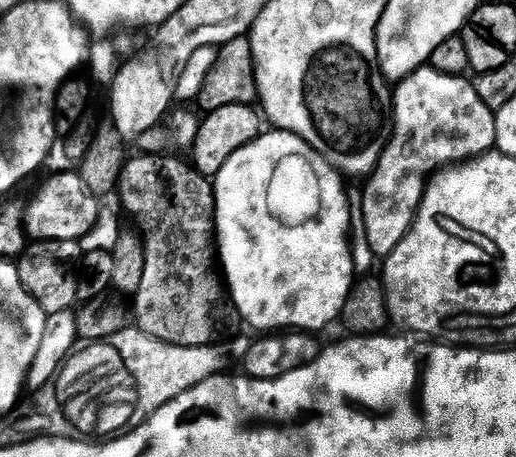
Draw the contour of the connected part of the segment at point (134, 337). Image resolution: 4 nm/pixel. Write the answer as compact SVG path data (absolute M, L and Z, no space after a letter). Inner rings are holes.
M135 326L125 327L120 334L119 341L128 369L136 373L137 380L141 383L141 388L139 389L139 404L141 405L141 409L137 412L134 425L145 423L159 409L167 406L167 402L171 402L175 398L179 398L179 394L183 394L187 390L199 386L199 382L207 382L207 378L220 376L226 371L225 356L220 352L222 349L212 344L208 344L207 346L191 346L190 348L187 346L164 344L163 342L159 342L159 338L151 338L147 334L143 334L143 330L139 330Z

